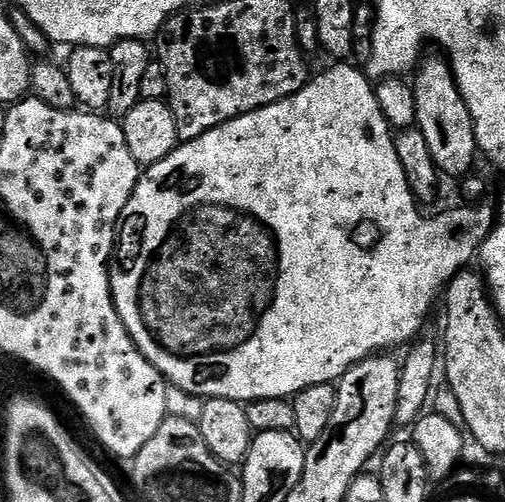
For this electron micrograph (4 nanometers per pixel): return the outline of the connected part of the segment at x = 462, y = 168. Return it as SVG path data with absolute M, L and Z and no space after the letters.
M440 57L440 59L426 59L424 58L418 64L417 70L414 72L414 75L416 74L415 79L413 78L415 96L417 97L415 126L419 128L421 133L425 133L425 141L429 144L429 153L433 153L435 166L439 168L444 176L468 176L472 174L474 167L471 166L475 163L475 155L480 154L479 142L475 136L475 122L469 113L469 105L465 105L465 97L461 95L461 89L457 85L450 62L443 57Z

